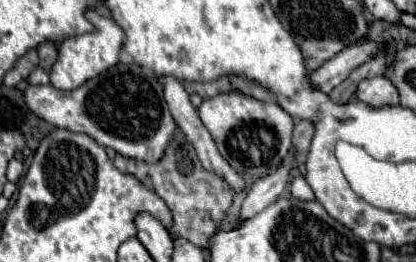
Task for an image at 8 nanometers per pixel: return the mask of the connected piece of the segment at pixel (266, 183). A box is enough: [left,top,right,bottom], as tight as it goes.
[239,149,295,221]

